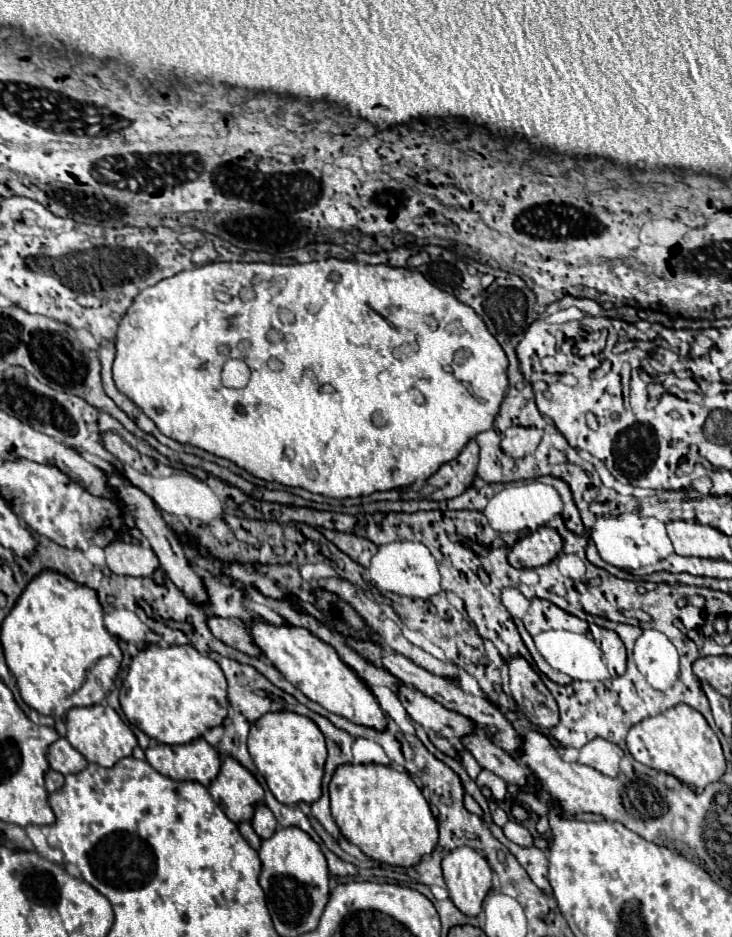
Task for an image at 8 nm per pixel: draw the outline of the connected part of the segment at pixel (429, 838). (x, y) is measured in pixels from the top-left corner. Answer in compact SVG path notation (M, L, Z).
M342 765L336 769L330 781L330 805L332 817L340 827L340 833L356 847L360 847L370 859L392 865L412 867L424 855L430 855L438 843L438 823L430 813L428 801L416 783L406 775L388 765Z

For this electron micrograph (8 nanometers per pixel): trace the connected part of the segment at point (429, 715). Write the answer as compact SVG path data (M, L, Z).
M400 685L398 699L416 723L420 723L424 729L432 729L434 733L444 735L446 739L456 741L474 729L466 717L444 709L438 701L424 697L424 693L418 689L408 689L408 685Z

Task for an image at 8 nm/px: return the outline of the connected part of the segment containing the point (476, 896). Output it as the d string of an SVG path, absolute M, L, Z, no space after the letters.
M458 847L442 859L442 871L452 903L468 917L478 917L482 901L492 889L492 869L470 847Z

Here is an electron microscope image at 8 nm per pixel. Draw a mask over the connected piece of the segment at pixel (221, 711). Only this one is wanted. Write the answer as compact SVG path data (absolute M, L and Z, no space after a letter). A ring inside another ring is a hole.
M150 645L132 659L130 673L120 689L120 707L126 719L150 739L164 745L184 745L200 739L208 729L224 723L228 715L228 685L218 663L198 653L192 645L174 645L166 649Z

